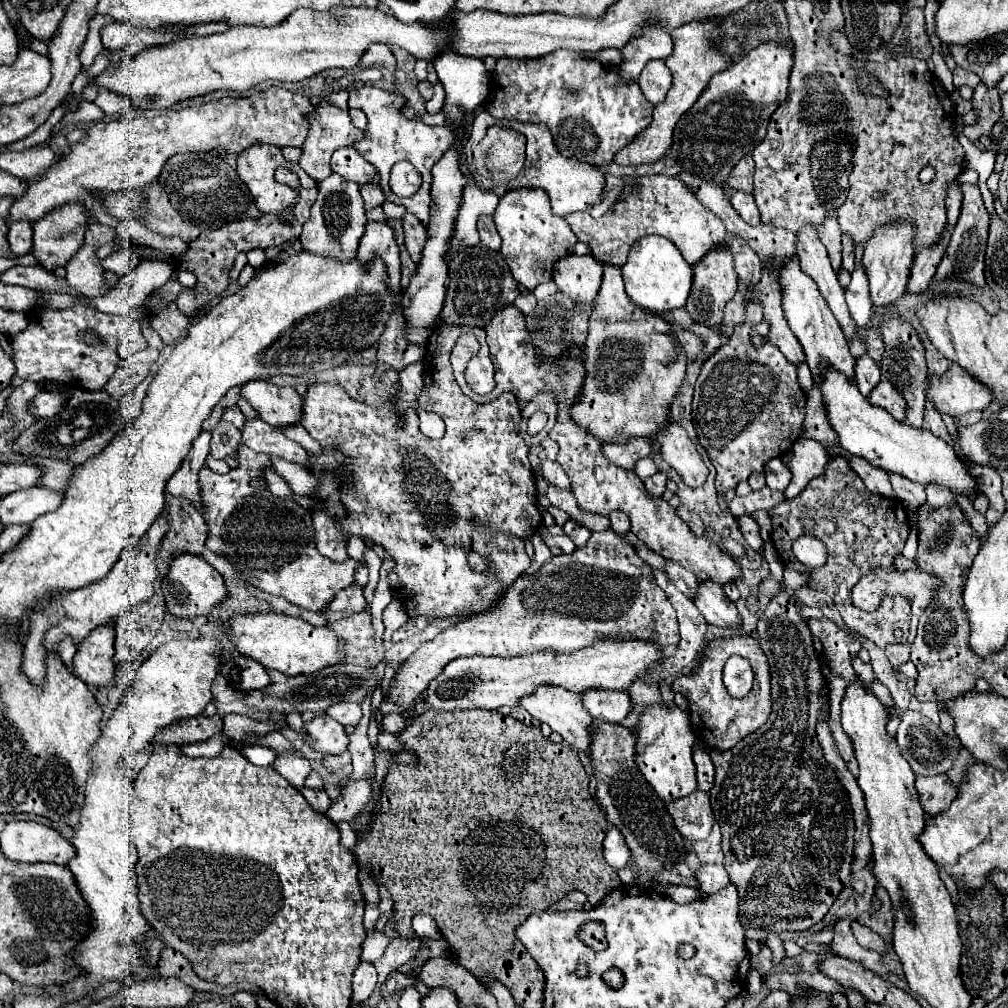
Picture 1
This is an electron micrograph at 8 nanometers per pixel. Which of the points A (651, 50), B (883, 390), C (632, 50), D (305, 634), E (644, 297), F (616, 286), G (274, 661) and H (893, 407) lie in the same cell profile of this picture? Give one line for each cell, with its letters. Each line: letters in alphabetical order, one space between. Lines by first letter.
A C
B H
D G
E
F

